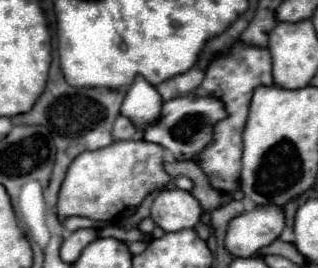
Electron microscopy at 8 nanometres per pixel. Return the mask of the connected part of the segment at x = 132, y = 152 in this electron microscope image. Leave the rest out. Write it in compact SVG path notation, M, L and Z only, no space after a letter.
M113 141L111 145L97 149L97 151L85 151L81 153L67 171L67 177L59 191L59 203L57 203L57 215L63 221L65 217L79 215L89 217L93 221L111 221L127 207L137 207L151 191L161 191L167 183L173 181L171 175L163 169L165 149L161 145L153 145L151 141Z

